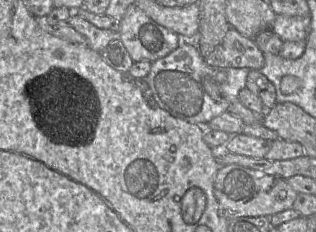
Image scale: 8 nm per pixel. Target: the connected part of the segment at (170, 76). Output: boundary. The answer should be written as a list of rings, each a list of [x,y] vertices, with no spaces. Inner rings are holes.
[[[178,35],[179,46],[167,56],[151,63],[151,69],[145,78],[158,106],[175,118],[197,125],[208,125],[215,117],[226,112],[229,104],[238,100],[240,90],[246,87],[249,68],[217,69],[208,66],[198,49],[187,38]],[[216,70],[225,70],[226,80],[219,85],[221,101],[215,101],[204,89],[204,80],[212,78]]]

